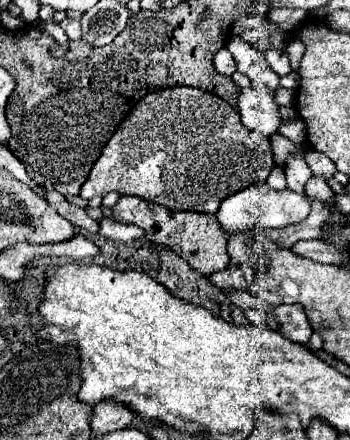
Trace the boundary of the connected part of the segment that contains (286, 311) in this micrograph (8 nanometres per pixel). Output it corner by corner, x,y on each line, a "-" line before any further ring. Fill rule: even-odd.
281,304
281,306
269,308
267,326
299,344
307,344
307,340
313,334
309,320
307,320
303,308
299,308
299,304
291,304
291,306

